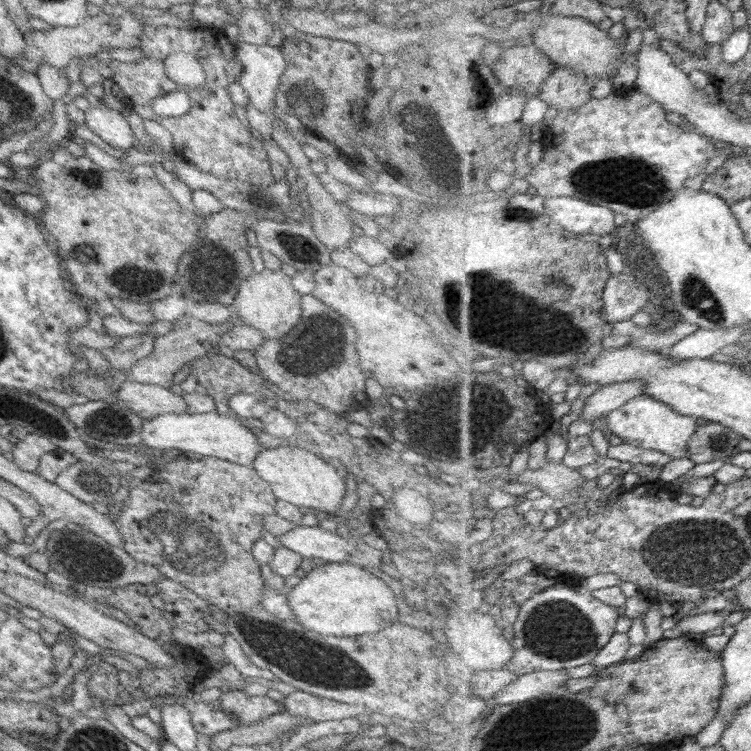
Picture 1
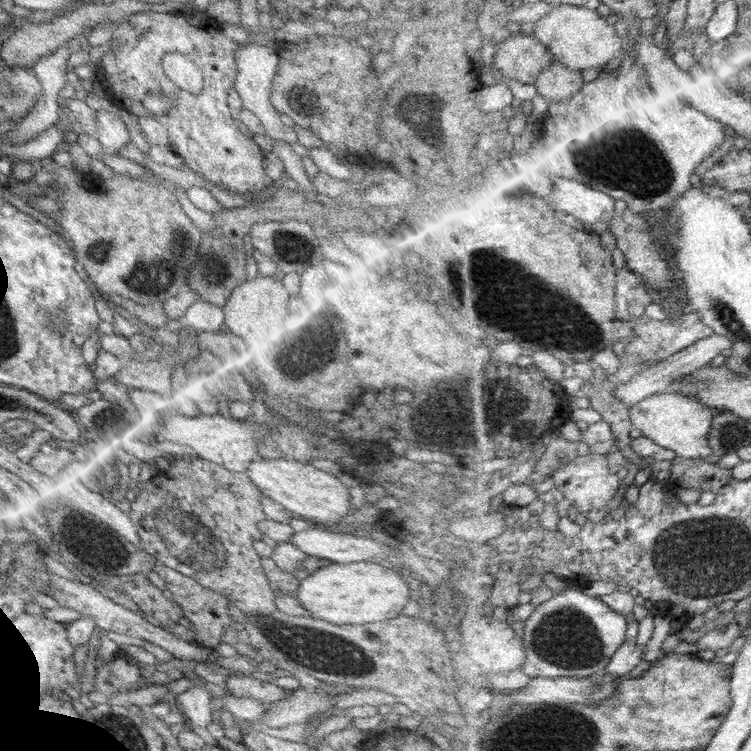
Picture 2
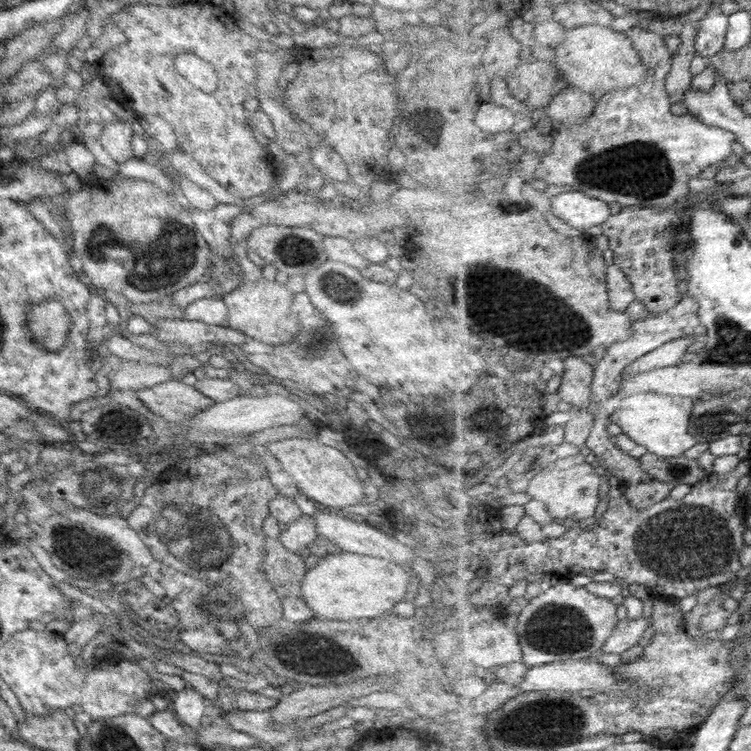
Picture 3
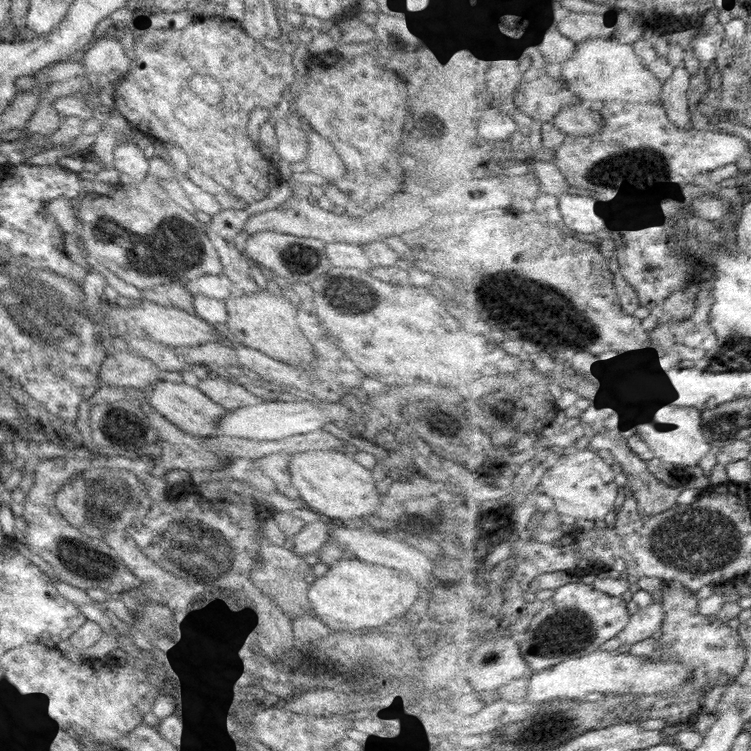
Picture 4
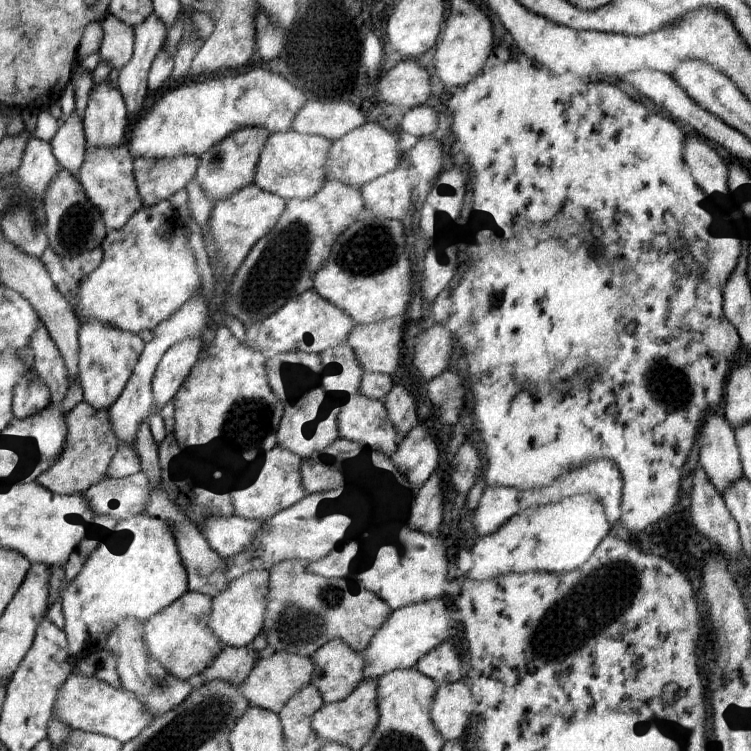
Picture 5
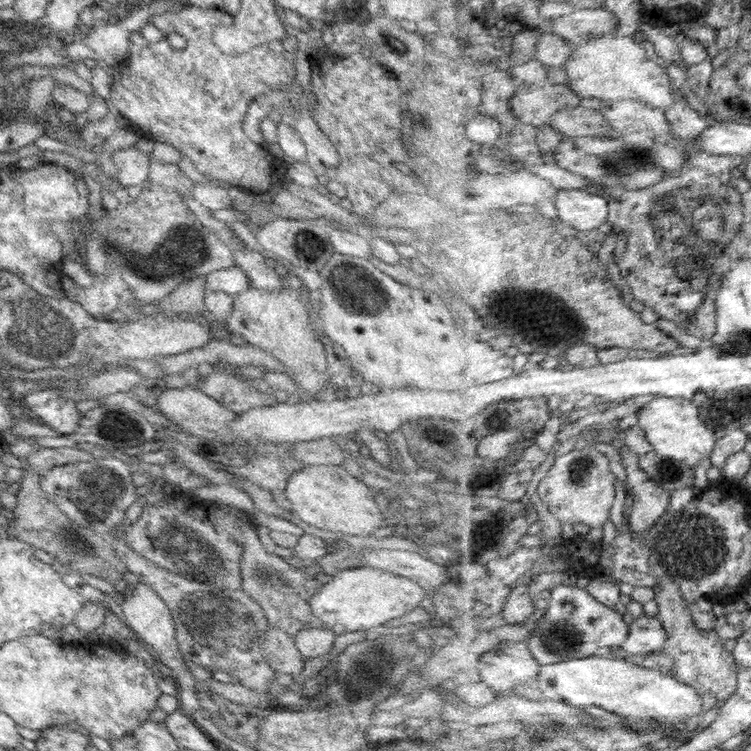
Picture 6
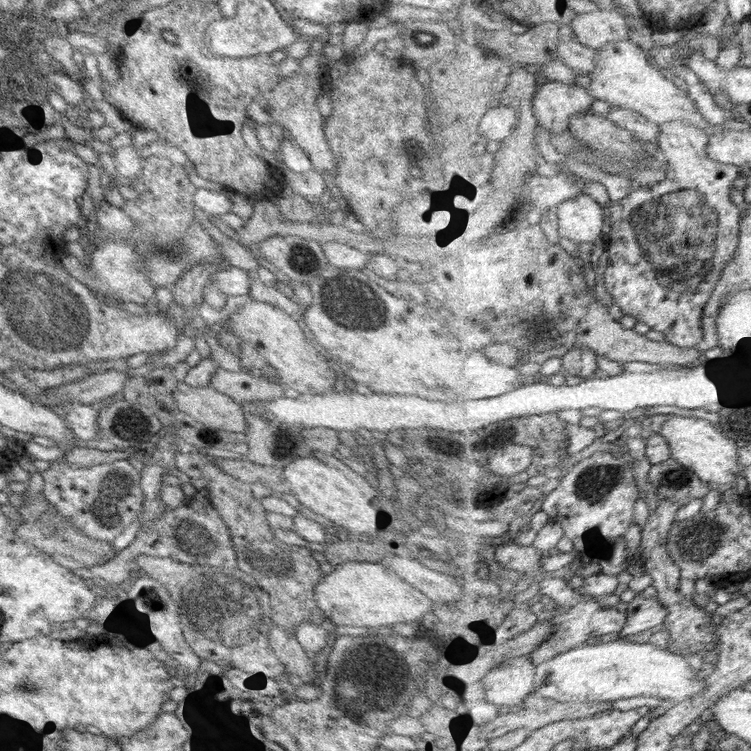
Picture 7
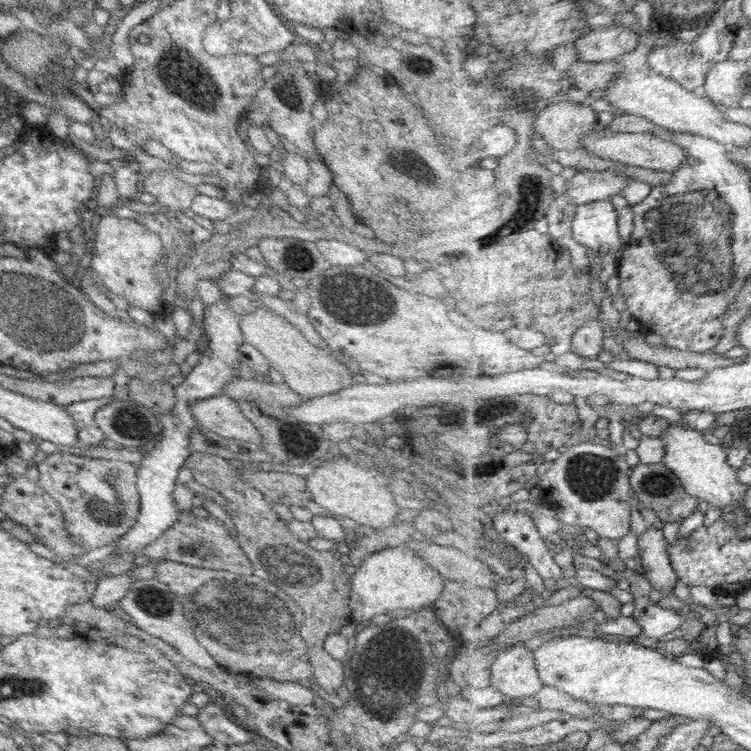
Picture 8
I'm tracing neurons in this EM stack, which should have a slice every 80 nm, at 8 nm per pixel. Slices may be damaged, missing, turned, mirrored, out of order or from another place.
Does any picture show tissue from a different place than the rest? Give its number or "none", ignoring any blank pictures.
5

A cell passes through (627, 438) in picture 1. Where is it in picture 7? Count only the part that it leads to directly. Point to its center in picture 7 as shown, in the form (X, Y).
(696, 443)

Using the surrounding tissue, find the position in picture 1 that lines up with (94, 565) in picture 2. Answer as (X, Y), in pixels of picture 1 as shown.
(86, 577)

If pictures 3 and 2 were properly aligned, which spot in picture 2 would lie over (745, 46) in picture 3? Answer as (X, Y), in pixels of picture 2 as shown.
(730, 33)

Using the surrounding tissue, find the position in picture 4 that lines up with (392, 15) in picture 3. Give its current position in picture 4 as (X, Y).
(392, 21)

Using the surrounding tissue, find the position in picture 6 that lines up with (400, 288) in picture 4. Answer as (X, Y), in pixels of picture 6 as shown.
(402, 288)

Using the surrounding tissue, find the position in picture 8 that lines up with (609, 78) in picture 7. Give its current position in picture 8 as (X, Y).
(613, 87)

